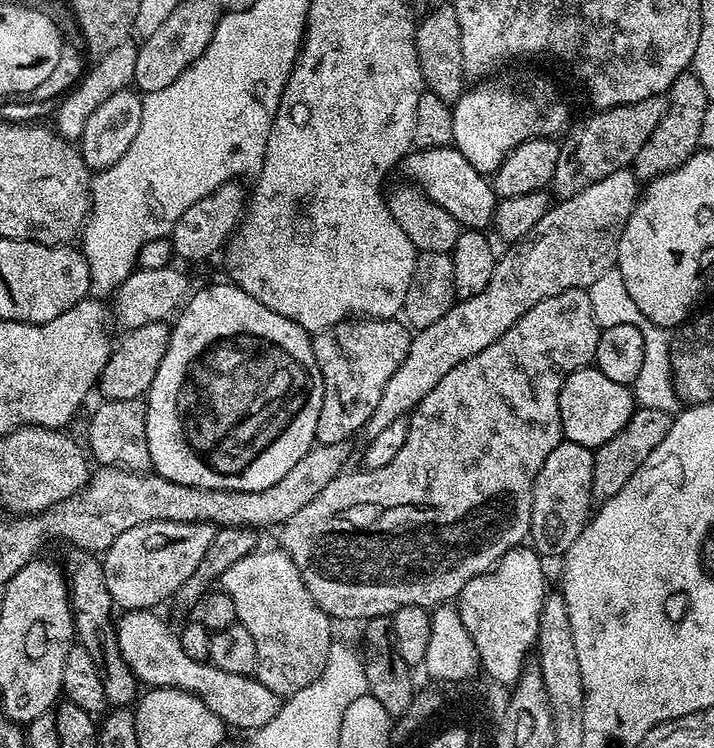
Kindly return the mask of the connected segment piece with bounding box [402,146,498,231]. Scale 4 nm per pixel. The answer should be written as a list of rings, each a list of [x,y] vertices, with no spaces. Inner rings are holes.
[[[455,146],[447,148],[422,148],[413,150],[404,157],[402,169],[415,187],[424,191],[446,214],[453,216],[465,229],[483,231],[494,217],[498,197],[493,191],[489,179],[478,172]]]

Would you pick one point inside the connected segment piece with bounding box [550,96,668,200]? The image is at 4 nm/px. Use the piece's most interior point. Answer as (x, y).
(608, 141)

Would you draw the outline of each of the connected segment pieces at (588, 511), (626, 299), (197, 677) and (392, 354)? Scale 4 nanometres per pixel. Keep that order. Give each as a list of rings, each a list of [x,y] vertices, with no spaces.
[[[561,439],[560,444],[554,446],[554,450],[550,450],[542,470],[538,470],[532,495],[530,544],[541,557],[563,557],[564,553],[570,550],[570,546],[574,546],[585,524],[593,515],[592,483],[595,457],[593,449],[578,442]]]
[[[615,266],[606,270],[606,274],[602,274],[602,278],[598,278],[598,282],[591,284],[586,291],[590,298],[590,306],[594,310],[594,322],[601,330],[619,324],[629,324],[638,326],[642,334],[644,343],[642,370],[638,370],[638,378],[630,385],[635,403],[642,408],[662,410],[669,414],[675,413],[681,407],[682,401],[677,396],[676,387],[672,381],[672,367],[670,366],[672,341],[669,329],[660,328],[654,322],[650,322],[650,318],[646,318],[646,314],[642,314],[642,310],[634,306],[634,298],[630,298],[630,294],[626,291],[626,282],[622,282],[620,269]]]
[[[152,610],[121,611],[115,617],[118,650],[126,658],[126,666],[136,675],[141,685],[153,688],[177,688],[194,694],[206,702],[206,706],[218,718],[224,721],[229,729],[248,728],[255,730],[266,726],[274,714],[278,714],[282,697],[274,694],[270,686],[262,686],[255,676],[226,674],[213,664],[194,661],[182,648],[179,635]]]
[[[349,318],[312,336],[314,358],[324,383],[324,401],[318,414],[316,440],[321,444],[342,444],[368,423],[374,406],[386,390],[394,370],[402,366],[412,336],[399,319]]]

